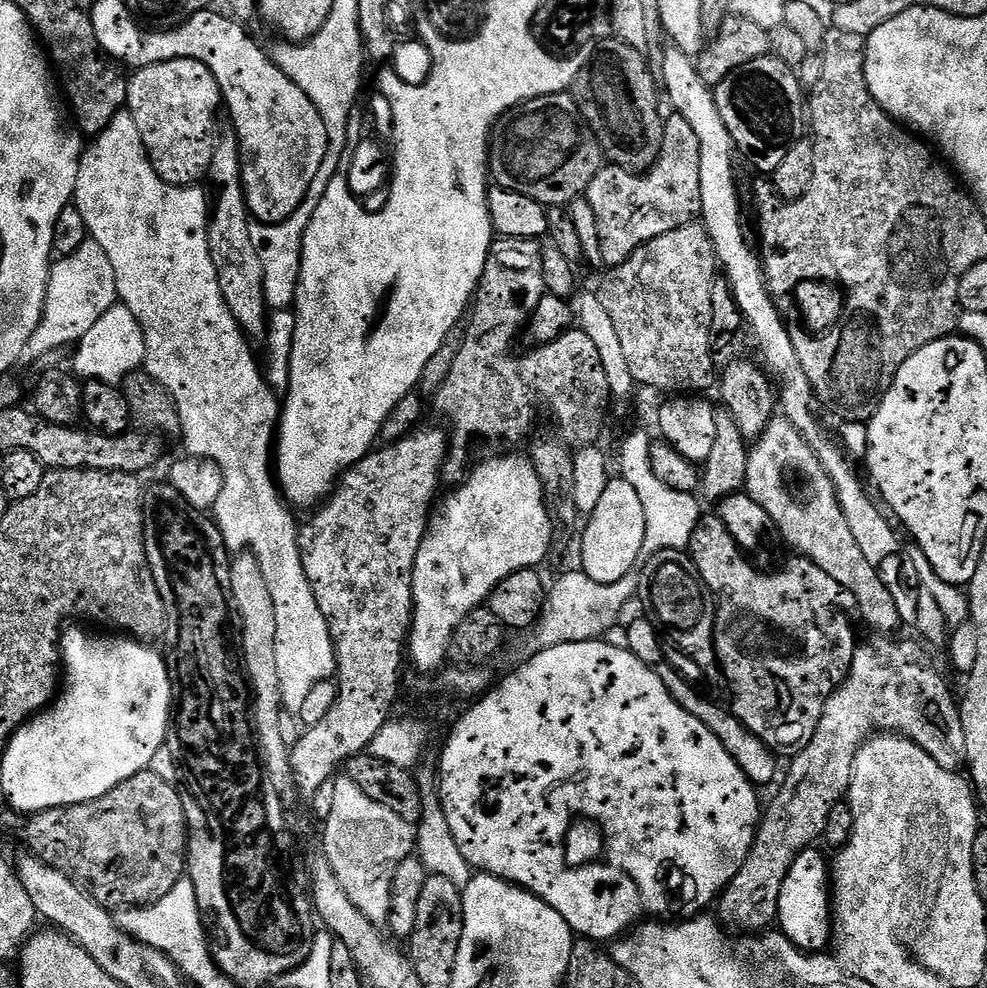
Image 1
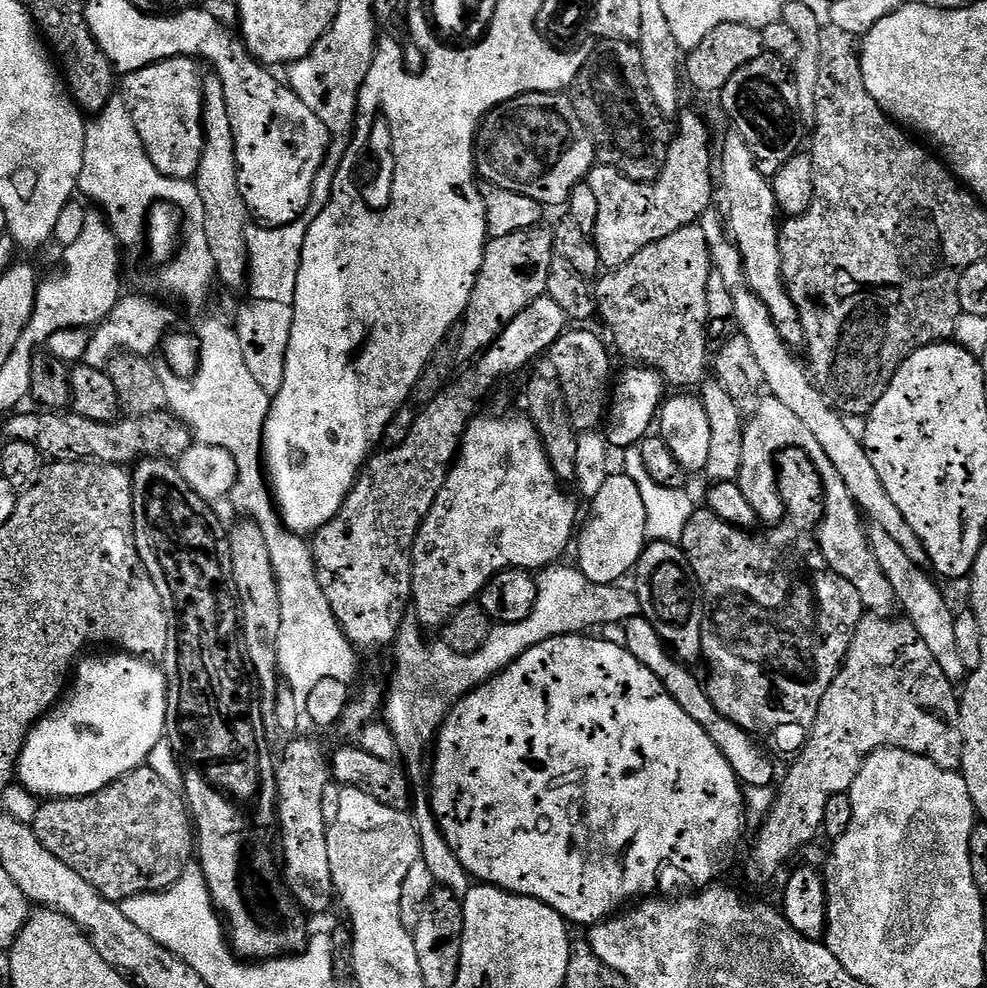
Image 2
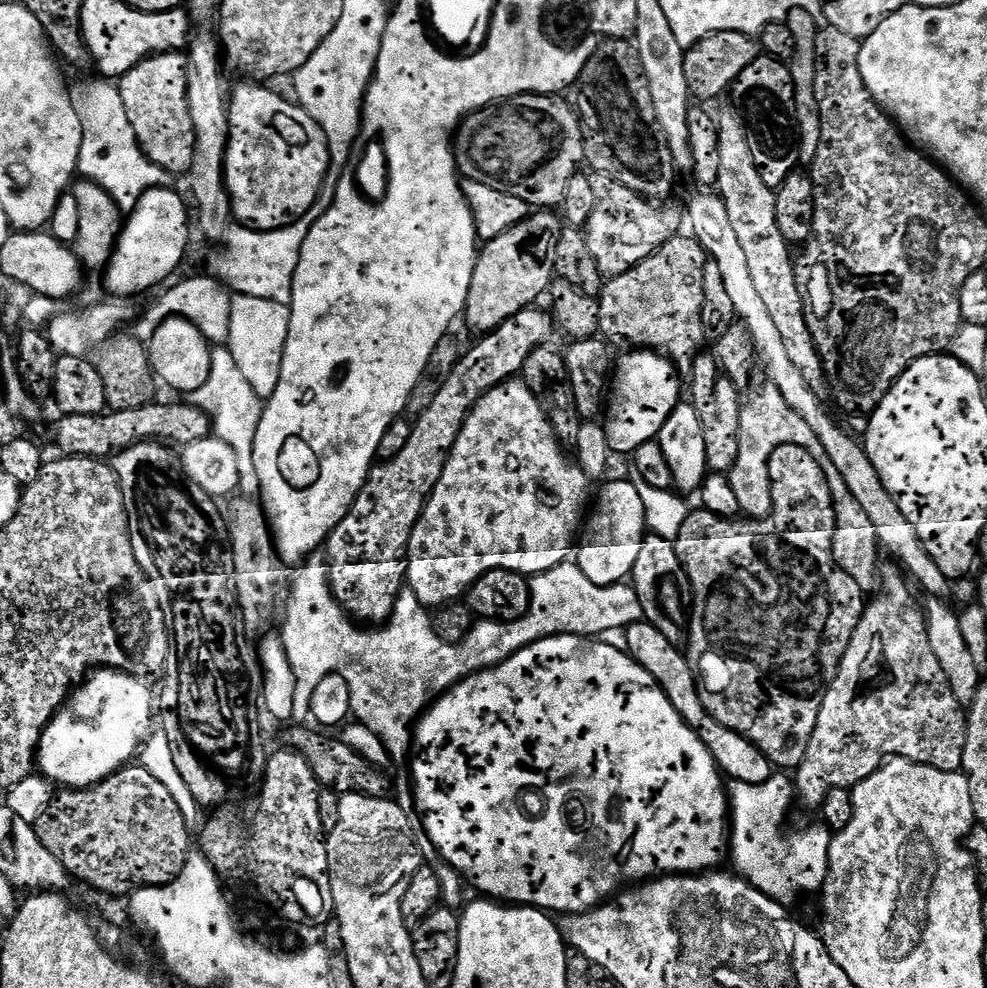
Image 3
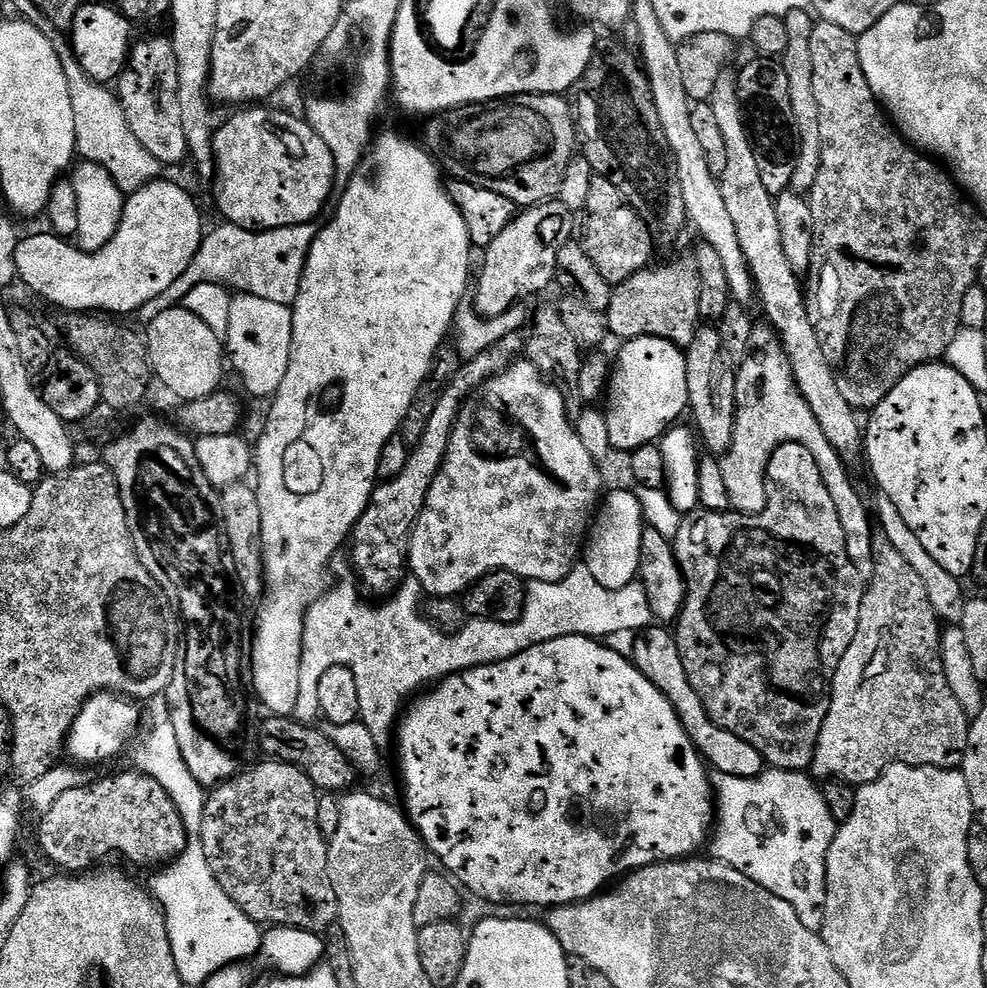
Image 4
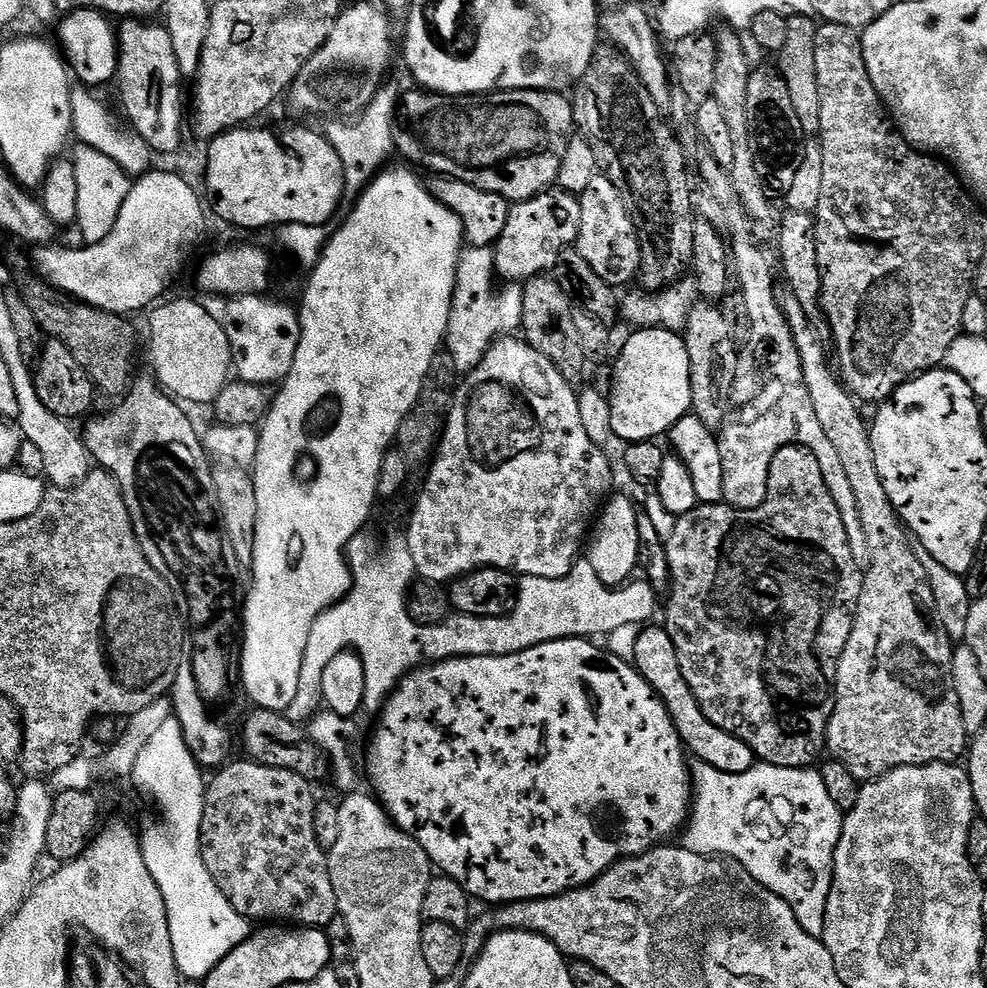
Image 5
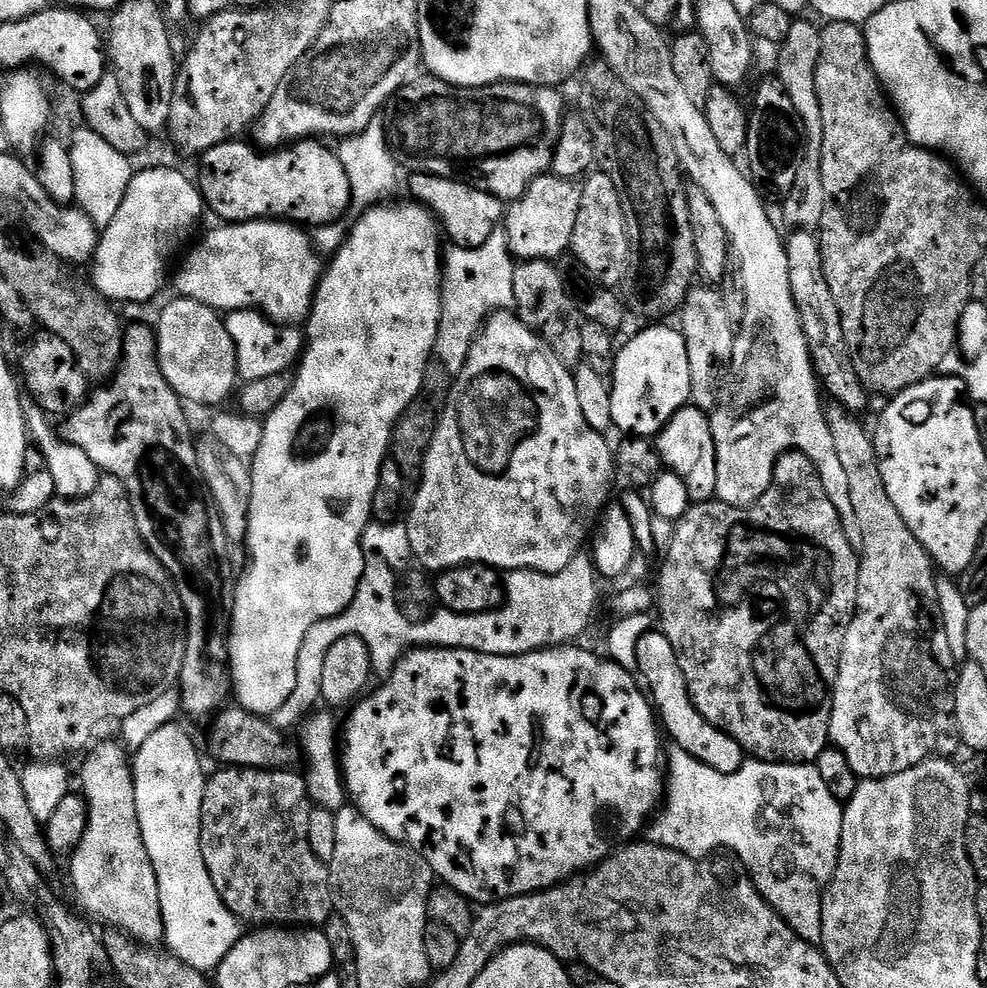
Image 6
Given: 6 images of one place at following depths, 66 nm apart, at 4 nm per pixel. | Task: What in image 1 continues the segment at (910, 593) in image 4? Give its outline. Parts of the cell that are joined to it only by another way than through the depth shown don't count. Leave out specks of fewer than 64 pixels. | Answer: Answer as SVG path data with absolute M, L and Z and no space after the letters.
M884 634L872 639L876 640L870 641L869 644L861 643L857 647L847 678L822 710L818 730L814 730L810 742L793 755L796 757L784 776L780 793L769 804L767 801L760 817L760 825L756 828L752 849L750 854L746 854L746 862L742 862L738 874L719 897L718 916L729 929L739 930L744 934L759 934L777 923L780 915L780 895L790 874L790 866L803 852L809 851L815 845L812 844L815 840L819 841L823 837L830 810L834 810L834 806L848 795L848 787L852 784L854 758L865 740L873 733L905 736L910 742L922 746L922 750L926 750L926 754L930 754L930 758L934 758L938 766L951 772L965 767L966 734L962 734L960 706L957 697L952 697L943 674L928 661L928 656L924 653L925 645L915 644L912 640L892 640L896 638L889 638Z

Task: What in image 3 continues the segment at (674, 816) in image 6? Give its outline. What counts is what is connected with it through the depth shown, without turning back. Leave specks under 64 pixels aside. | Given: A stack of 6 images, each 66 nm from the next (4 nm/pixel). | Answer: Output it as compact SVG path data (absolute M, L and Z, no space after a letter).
M773 774L761 784L733 780L727 785L726 791L730 805L730 860L732 856L736 863L735 871L772 900L789 902L788 900L796 900L807 892L819 893L828 873L828 855L833 833L820 822L816 822L813 828L802 829L801 832L787 832L784 829L788 811L792 808L792 800L794 804L793 781L789 777L787 780L780 774Z

